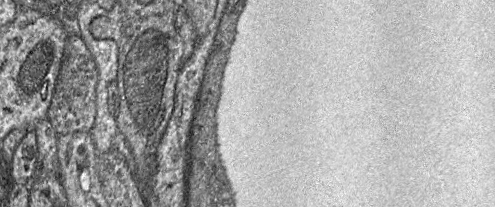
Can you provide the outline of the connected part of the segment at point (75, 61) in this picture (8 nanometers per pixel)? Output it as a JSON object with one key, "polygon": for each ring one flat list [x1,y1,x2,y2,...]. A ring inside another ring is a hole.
{"polygon":[[68,34,61,68,46,116,58,136,74,132,90,133,96,116,97,81,97,67,84,41,76,34]]}

